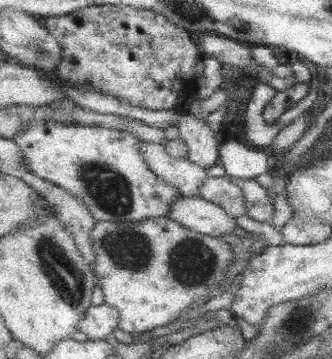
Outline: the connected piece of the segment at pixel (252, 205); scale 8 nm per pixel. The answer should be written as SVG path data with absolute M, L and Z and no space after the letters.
M227 174L225 176L243 190L246 200L246 215L253 218L253 220L269 223L273 218L275 206L273 206L273 200L268 194L268 189L263 188L254 179L240 179Z

